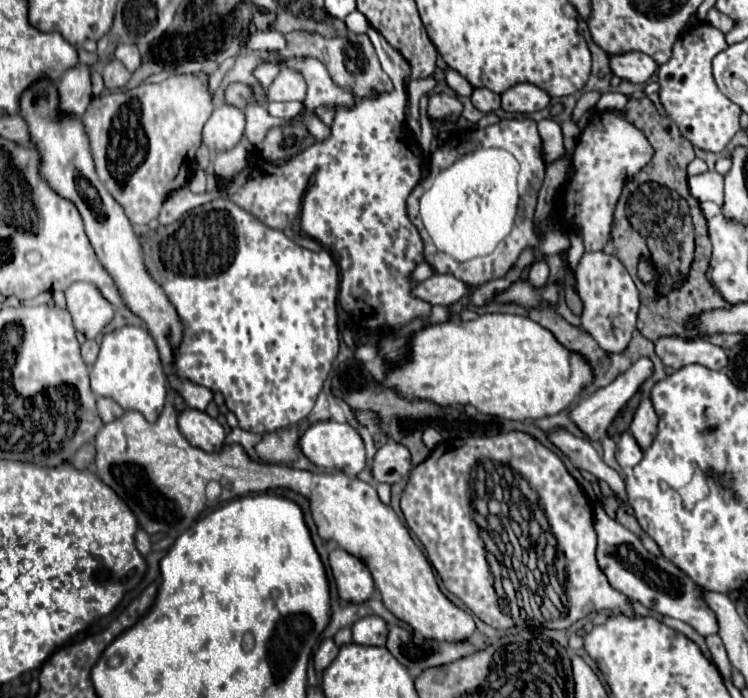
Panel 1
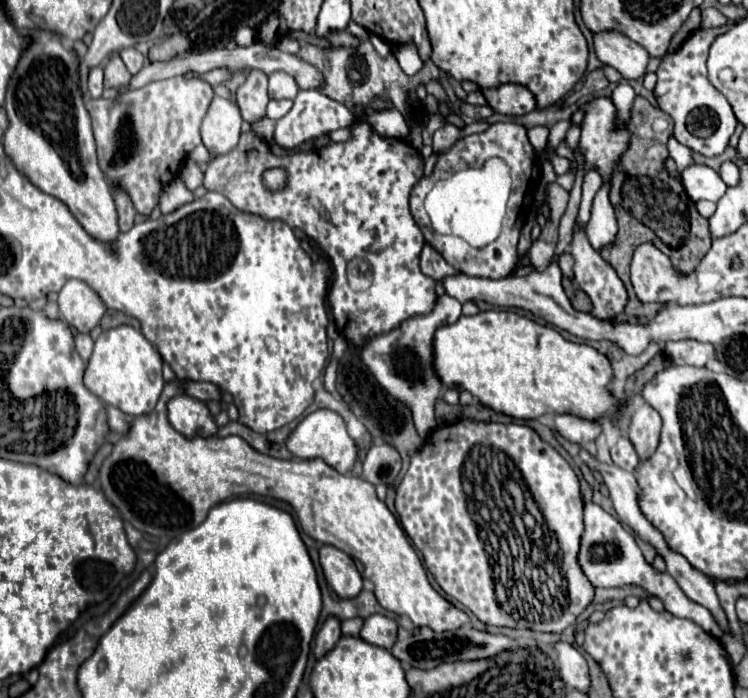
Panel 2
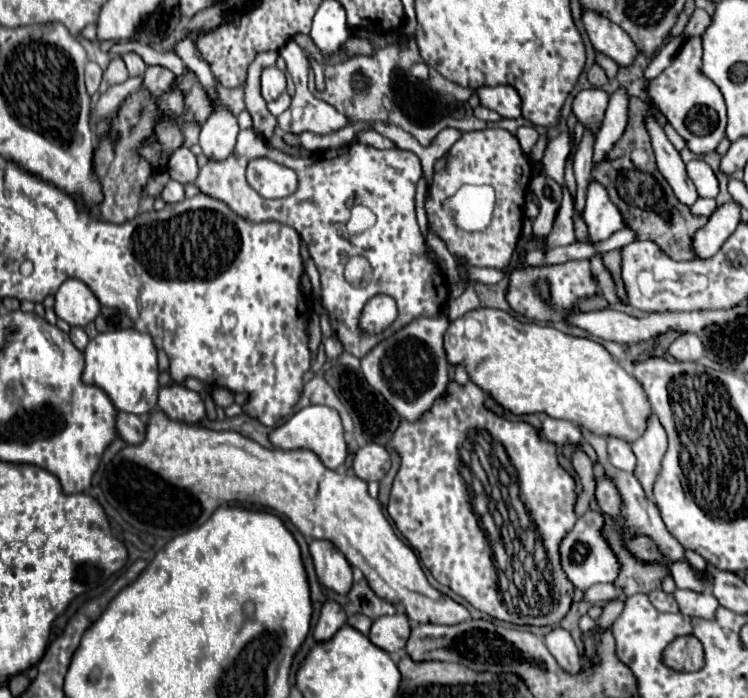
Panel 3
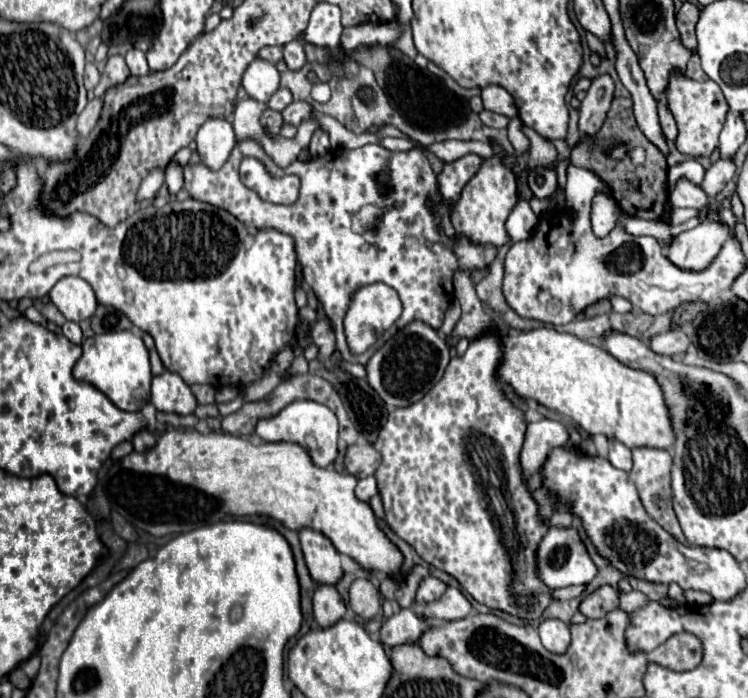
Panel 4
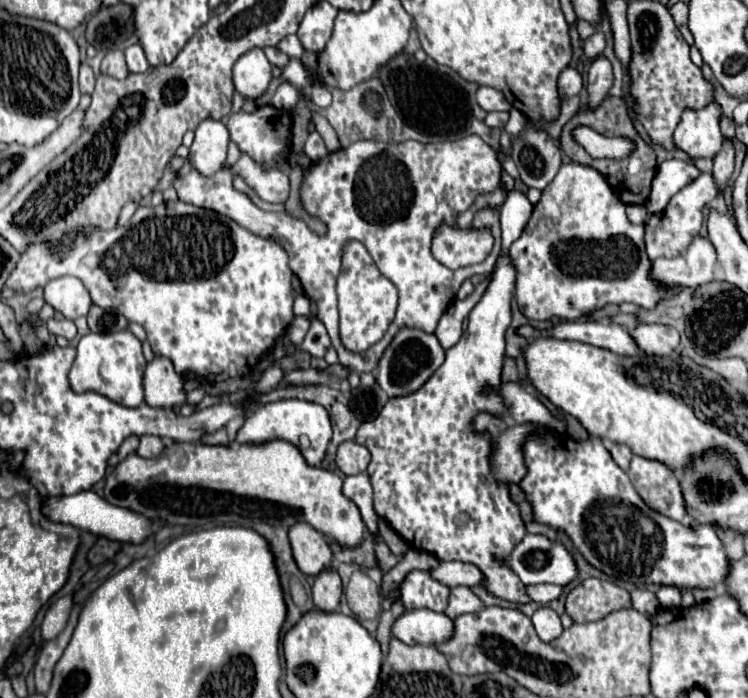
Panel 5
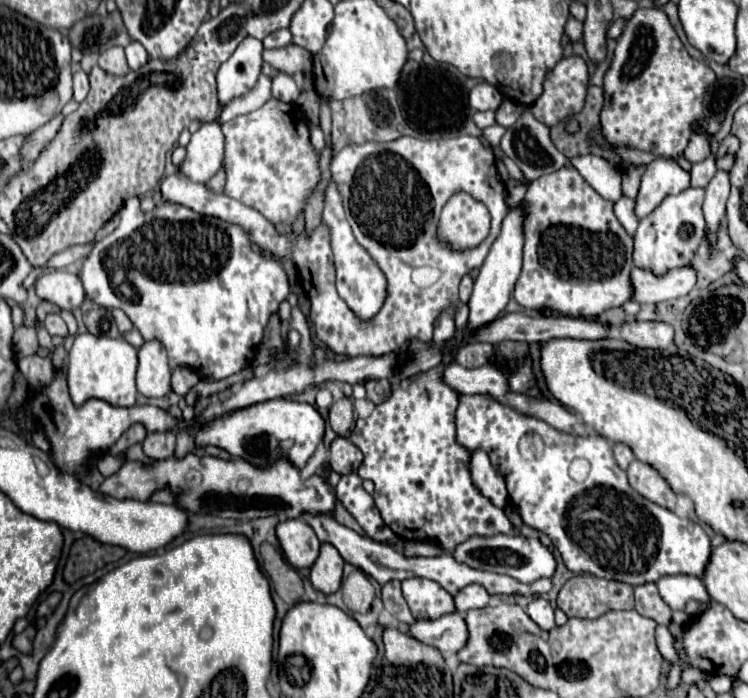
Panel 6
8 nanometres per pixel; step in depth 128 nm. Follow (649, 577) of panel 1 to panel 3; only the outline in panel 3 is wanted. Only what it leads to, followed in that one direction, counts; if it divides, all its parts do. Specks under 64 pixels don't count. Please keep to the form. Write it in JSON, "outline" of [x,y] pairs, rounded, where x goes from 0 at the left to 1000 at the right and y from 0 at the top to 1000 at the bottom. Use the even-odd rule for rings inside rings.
{"outline":[[[783,731],[781,739],[773,742],[770,756],[754,771],[754,779],[749,785],[751,791],[751,808],[754,819],[759,819],[759,828],[773,845],[789,842],[794,837],[810,837],[821,834],[832,817],[824,794],[818,791],[813,774],[807,771],[807,736],[799,731]],[[904,845],[898,854],[906,862],[906,874],[912,880],[917,880],[917,883],[955,888],[957,885],[957,874],[963,871],[960,860],[955,857],[955,851],[949,845],[944,845],[939,851],[920,848],[920,845]]]}

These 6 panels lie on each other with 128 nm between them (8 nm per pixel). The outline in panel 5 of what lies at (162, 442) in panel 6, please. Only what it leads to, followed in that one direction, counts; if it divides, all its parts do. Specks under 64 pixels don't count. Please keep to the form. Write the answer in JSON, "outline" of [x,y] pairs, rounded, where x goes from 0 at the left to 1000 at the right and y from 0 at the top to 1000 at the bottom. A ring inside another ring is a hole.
{"outline":[[[187,625],[187,639],[182,648],[193,656],[203,656],[214,650],[214,642],[219,642],[219,636],[211,625]]]}

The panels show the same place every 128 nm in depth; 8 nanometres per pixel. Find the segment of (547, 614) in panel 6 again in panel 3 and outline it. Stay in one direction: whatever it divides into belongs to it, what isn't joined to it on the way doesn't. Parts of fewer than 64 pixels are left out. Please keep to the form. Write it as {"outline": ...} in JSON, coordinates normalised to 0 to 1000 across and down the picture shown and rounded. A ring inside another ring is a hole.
{"outline":[[[743,900],[730,911],[730,926],[735,931],[735,937],[743,943],[743,948],[759,963],[759,966],[773,966],[778,960],[778,940],[765,917],[765,911],[751,903]]]}

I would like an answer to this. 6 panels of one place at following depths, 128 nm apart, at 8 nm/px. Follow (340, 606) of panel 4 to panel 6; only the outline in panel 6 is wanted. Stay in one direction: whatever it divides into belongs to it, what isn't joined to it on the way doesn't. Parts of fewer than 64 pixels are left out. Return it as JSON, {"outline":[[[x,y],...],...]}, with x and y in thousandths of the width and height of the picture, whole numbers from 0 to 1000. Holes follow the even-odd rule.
{"outline":[[[430,779],[425,802],[414,814],[414,834],[430,851],[447,851],[457,834],[460,802],[441,779]]]}

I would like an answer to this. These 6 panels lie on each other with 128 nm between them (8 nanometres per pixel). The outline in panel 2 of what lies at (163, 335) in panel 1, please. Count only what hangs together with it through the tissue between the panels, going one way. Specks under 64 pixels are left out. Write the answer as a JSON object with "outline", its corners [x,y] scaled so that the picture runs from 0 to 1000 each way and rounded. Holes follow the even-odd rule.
{"outline":[[[48,46],[43,52],[43,63],[27,83],[11,120],[5,158],[11,160],[13,183],[5,192],[5,215],[43,264],[83,287],[126,344],[150,352],[160,338],[158,304],[150,269],[128,229],[120,166],[104,129],[104,80],[88,72],[80,54],[67,46]]]}

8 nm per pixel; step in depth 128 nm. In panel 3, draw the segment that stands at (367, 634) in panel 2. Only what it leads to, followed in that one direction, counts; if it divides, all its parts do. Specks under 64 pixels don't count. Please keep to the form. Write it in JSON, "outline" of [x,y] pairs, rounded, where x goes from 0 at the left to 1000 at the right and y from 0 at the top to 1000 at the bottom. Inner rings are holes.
{"outline":[[[527,880],[527,883],[511,883],[497,891],[492,914],[516,934],[535,934],[540,931],[540,923],[545,917],[545,883],[543,880]]]}

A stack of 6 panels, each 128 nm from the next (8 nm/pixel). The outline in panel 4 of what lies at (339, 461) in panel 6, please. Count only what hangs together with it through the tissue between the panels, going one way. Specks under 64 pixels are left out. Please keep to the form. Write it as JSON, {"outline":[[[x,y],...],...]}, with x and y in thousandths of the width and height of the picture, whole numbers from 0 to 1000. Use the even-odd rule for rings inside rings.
{"outline":[[[473,636],[473,639],[465,639],[460,662],[463,662],[463,673],[471,682],[492,685],[503,679],[511,662],[511,653],[497,636]]]}

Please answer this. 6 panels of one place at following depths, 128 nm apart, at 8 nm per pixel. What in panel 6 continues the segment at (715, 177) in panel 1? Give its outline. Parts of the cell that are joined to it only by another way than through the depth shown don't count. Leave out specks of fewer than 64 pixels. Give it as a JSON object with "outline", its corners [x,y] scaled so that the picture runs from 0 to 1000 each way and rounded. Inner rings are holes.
{"outline":[[[877,226],[864,238],[856,275],[850,281],[853,312],[866,309],[890,281],[912,275],[922,266],[922,246],[906,238],[898,226]]]}

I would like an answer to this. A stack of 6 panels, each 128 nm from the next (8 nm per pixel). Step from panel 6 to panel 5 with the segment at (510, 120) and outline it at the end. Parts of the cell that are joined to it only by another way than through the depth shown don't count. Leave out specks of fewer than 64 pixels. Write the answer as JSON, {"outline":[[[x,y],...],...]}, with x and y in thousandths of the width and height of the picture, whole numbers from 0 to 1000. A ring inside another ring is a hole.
{"outline":[[[652,160],[647,169],[647,178],[655,183],[674,183],[679,175],[679,160]]]}

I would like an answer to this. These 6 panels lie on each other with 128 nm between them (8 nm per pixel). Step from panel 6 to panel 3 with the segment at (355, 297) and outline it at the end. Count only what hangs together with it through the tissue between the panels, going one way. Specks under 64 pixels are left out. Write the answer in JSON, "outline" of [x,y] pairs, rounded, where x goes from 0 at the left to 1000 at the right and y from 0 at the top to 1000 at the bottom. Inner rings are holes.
{"outline":[[[500,424],[481,453],[481,470],[487,470],[492,479],[505,479],[513,470],[519,470],[529,458],[529,436],[521,424]]]}

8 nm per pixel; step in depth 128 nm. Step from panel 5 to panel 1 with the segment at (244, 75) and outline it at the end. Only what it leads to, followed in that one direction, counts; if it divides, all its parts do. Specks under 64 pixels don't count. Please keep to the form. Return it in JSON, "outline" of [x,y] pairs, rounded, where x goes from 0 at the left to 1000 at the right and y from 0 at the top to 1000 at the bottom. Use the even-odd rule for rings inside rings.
{"outline":[[[377,97],[374,106],[369,109],[369,115],[356,129],[356,140],[358,140],[358,146],[364,146],[364,143],[401,143],[404,146],[409,140],[409,129],[412,129],[412,123],[401,103]]]}

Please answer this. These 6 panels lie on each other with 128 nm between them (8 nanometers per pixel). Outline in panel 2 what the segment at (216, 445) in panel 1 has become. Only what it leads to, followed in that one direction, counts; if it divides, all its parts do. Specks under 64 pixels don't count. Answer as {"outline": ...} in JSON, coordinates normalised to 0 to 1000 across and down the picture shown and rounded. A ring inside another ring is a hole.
{"outline":[[[238,564],[225,576],[225,599],[227,607],[249,628],[281,628],[291,619],[291,610],[281,596],[275,579],[246,564]]]}

